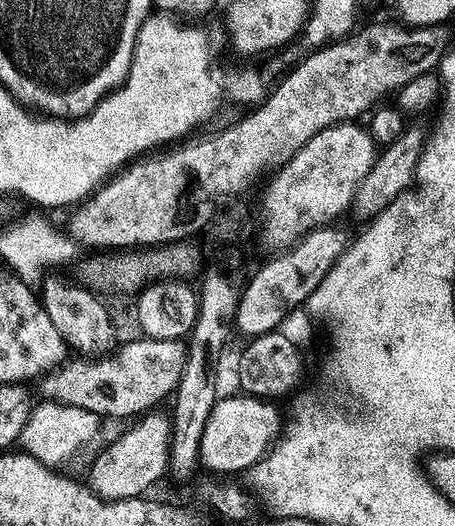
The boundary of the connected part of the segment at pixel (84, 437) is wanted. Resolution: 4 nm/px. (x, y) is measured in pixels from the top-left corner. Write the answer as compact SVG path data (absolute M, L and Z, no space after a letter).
M42 400L38 404L32 412L32 424L37 437L46 437L46 460L43 465L60 472L89 467L103 448L122 435L128 426L127 421L135 419L140 412L139 409L127 409L100 417L94 411L86 411L54 400Z

